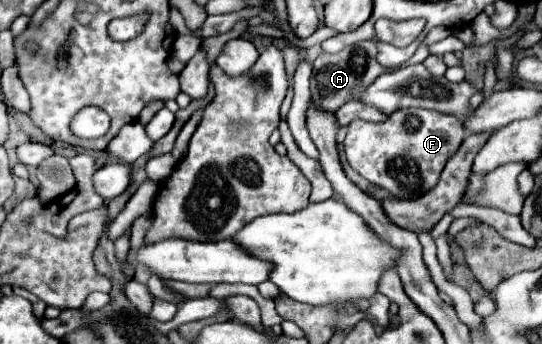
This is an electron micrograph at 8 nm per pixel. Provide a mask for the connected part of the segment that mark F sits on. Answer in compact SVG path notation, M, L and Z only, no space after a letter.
M410 107L394 111L384 123L352 121L344 149L348 163L370 183L390 191L396 199L416 199L438 183L446 161L458 151L464 137L466 129L456 117Z

